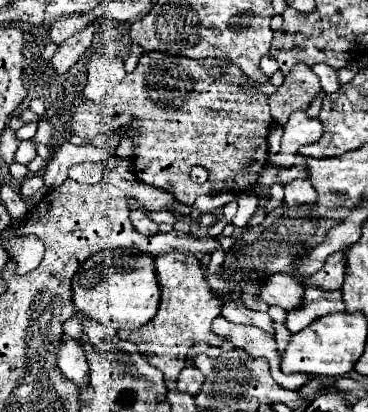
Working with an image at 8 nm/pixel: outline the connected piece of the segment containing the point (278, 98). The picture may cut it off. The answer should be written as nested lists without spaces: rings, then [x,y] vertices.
[[[298,63],[284,79],[284,83],[276,89],[274,95],[268,97],[272,117],[276,123],[284,125],[290,113],[298,109],[308,109],[316,93],[320,91],[320,81],[312,73],[312,69],[304,63]]]

